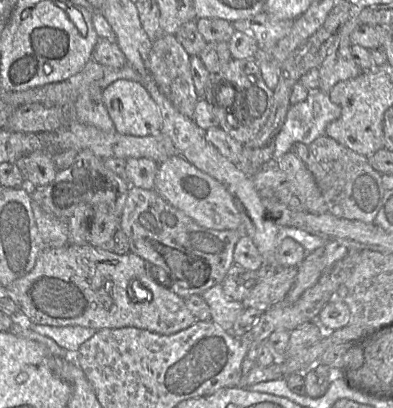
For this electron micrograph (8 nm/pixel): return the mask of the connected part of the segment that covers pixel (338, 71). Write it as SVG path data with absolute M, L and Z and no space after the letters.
M352 16L334 35L327 56L319 67L320 91L329 95L338 82L355 78L363 73L351 55L350 36L359 25L361 24L357 22L357 17Z

